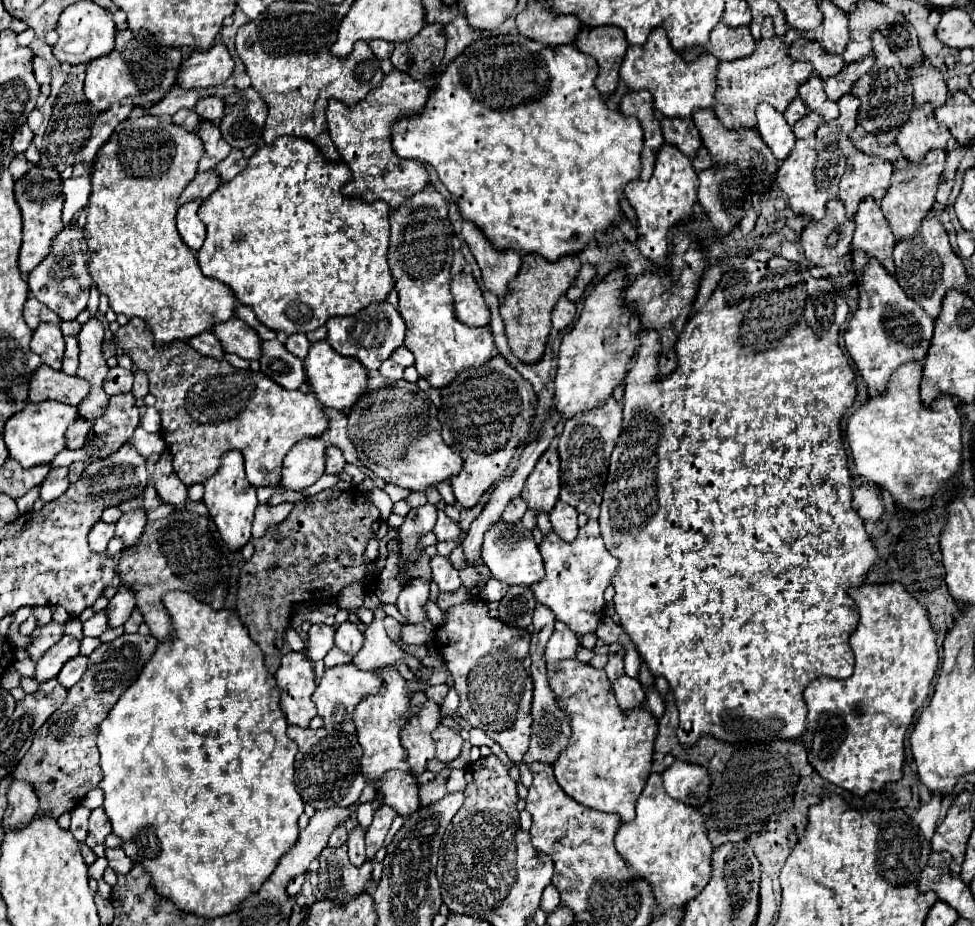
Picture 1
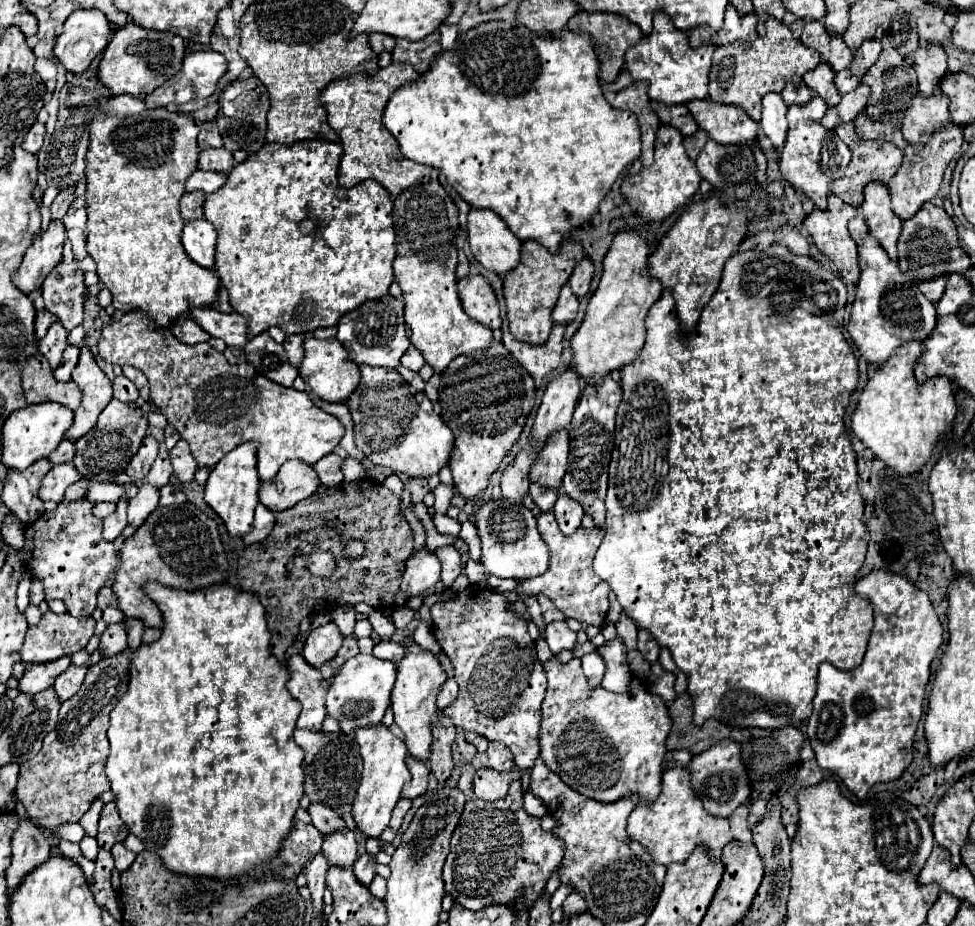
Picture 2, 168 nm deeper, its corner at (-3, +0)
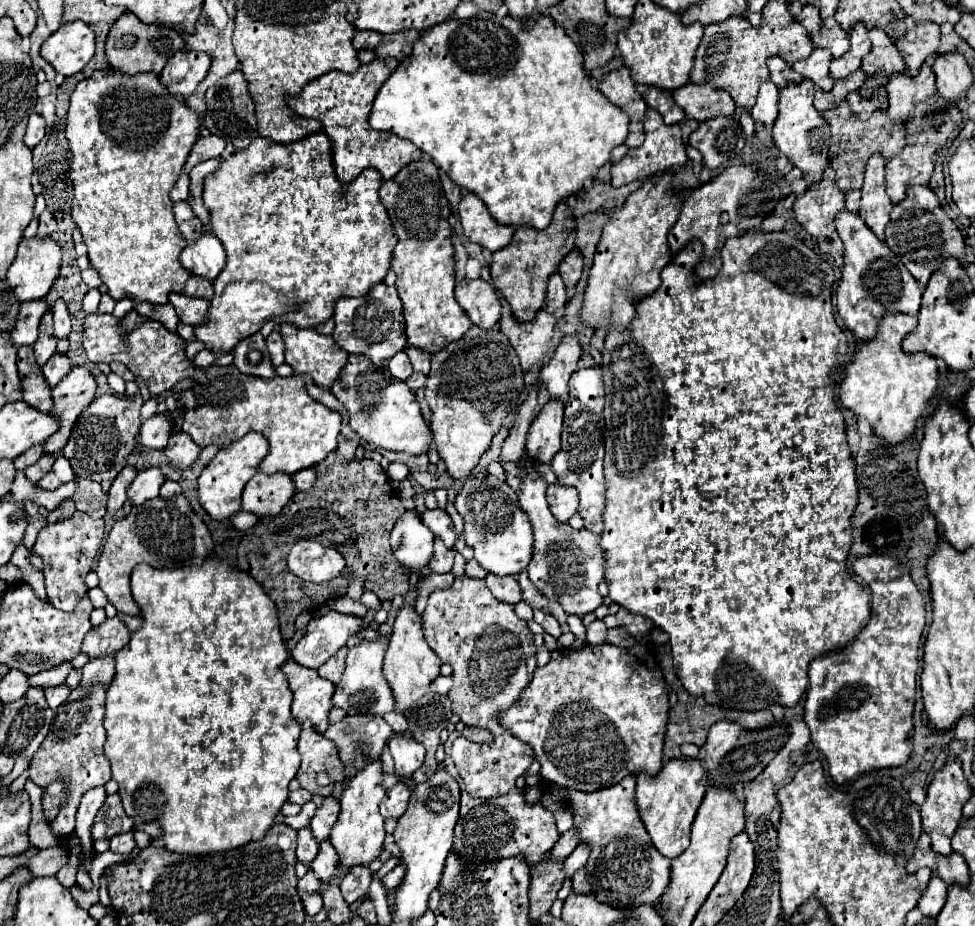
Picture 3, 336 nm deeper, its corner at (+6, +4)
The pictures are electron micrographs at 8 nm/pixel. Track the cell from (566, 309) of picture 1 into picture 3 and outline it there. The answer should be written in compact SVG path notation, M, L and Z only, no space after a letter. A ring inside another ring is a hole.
M558 270L552 274L552 278L548 280L548 288L546 288L546 302L544 302L544 310L548 310L550 314L562 310L566 304L566 286L558 274Z

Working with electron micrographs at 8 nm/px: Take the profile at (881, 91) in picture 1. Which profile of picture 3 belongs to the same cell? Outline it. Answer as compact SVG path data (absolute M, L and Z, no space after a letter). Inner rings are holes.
M874 28L868 32L868 38L872 42L872 48L870 54L862 58L862 70L866 72L866 82L860 86L862 98L870 98L872 90L876 90L878 86L886 86L894 72L906 70L904 58L884 30Z

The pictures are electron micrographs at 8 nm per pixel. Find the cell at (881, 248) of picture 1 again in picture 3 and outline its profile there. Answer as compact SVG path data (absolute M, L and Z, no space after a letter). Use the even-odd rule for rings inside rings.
M878 152L868 160L860 202L860 218L880 240L884 240L884 228L892 212L892 200L884 192L884 164L886 160Z

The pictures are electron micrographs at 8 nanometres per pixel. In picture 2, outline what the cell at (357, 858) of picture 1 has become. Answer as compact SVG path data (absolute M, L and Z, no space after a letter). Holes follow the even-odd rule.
M361 854L359 858L357 858L357 862L355 862L355 866L353 866L353 872L355 872L355 876L357 876L357 880L361 882L361 884L365 884L365 886L369 886L369 882L373 880L373 876L375 876L375 856L371 856L371 854Z

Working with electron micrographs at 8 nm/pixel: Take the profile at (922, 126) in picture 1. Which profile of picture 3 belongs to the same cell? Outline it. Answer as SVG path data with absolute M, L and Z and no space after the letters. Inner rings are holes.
M924 64L916 76L892 74L890 82L886 84L886 90L890 100L890 116L894 120L904 120L918 102L936 94L932 68Z

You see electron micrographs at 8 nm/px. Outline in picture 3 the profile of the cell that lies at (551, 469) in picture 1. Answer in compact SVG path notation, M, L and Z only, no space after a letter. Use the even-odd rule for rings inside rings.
M556 398L556 402L550 400L532 420L526 440L526 450L532 460L540 464L548 464L552 456L560 450L562 414L564 414L564 402Z

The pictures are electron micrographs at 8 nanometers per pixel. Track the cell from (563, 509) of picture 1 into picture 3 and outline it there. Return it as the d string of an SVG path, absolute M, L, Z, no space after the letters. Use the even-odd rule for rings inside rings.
M556 482L548 486L548 506L558 522L568 522L568 518L578 512L578 494L572 486Z

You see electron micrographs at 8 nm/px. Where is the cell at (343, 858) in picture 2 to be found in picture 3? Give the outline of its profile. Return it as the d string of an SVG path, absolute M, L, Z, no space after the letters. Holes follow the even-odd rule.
M332 796L324 798L322 806L316 808L316 814L310 820L310 828L318 842L330 838L330 830L336 824L338 814L340 814L340 802L338 802L338 798L332 798Z

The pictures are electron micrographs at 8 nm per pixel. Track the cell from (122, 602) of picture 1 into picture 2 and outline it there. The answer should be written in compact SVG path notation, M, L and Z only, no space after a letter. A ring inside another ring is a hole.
M117 622L117 624L109 624L107 630L101 634L101 652L103 656L113 656L117 652L121 652L127 646L127 628L125 622Z

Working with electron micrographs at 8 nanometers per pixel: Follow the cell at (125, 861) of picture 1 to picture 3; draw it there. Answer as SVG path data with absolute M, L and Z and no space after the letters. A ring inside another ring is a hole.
M134 830L110 838L110 850L112 850L112 852L130 854L130 852L134 850L134 846L136 846L136 842L134 842Z

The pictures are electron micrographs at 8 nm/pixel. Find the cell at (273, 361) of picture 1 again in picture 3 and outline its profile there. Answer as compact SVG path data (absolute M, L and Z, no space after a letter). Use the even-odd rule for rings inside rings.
M252 334L234 348L234 364L242 374L252 374L260 378L276 376L262 334Z

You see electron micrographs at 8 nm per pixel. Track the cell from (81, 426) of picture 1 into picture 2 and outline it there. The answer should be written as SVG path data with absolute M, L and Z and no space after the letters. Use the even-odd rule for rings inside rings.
M65 438L61 442L61 446L49 456L49 462L51 464L63 464L63 462L73 462L73 456L75 456L75 442Z

